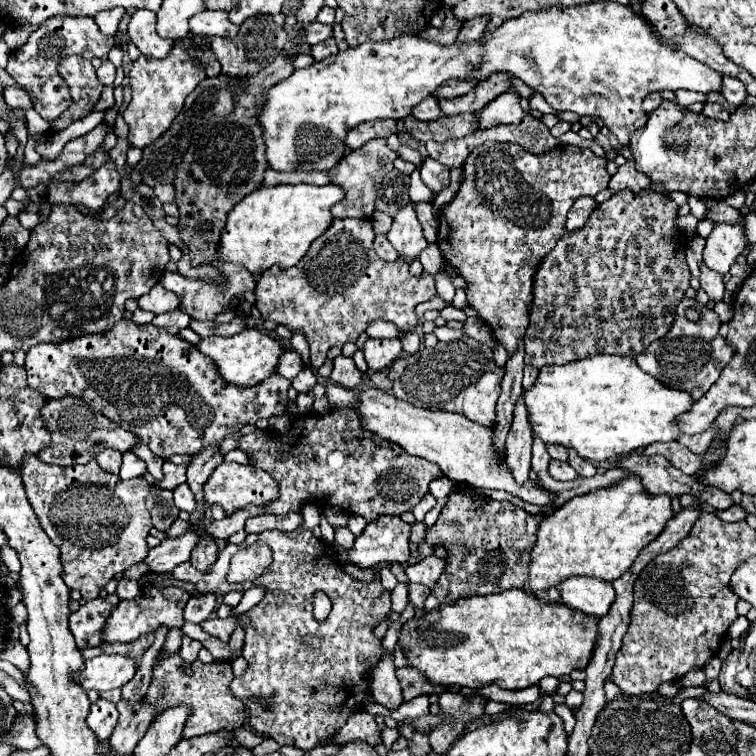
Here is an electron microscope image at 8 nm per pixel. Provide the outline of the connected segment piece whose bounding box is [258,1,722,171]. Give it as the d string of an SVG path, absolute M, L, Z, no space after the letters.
M594 1L568 9L552 5L552 9L540 9L540 13L524 13L512 21L504 21L500 29L492 31L488 41L480 37L462 47L458 43L446 47L416 35L402 35L388 41L366 41L364 45L340 51L320 63L312 63L306 69L296 69L288 79L266 91L266 103L258 117L264 129L268 163L274 171L330 171L344 159L344 155L348 155L346 133L356 125L376 119L406 119L412 113L412 107L432 95L444 81L484 81L498 71L522 79L528 87L542 93L556 111L600 117L622 147L630 147L630 133L640 129L648 119L648 113L642 109L642 101L648 93L664 89L710 93L720 91L722 87L722 75L718 71L686 53L676 53L660 45L648 23L630 7L612 1Z

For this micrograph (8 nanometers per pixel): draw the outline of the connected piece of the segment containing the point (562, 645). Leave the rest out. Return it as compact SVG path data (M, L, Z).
M510 589L500 595L466 597L458 599L456 605L442 605L422 619L410 619L400 633L398 643L404 647L410 665L424 671L432 683L438 685L462 685L470 689L480 689L484 685L496 683L502 689L526 689L536 685L542 677L562 677L570 675L574 669L586 669L598 639L598 617L584 617L562 603L548 603L536 599L520 589Z

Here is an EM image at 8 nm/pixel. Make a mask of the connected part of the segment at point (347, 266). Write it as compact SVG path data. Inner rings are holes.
M334 219L334 223L326 229L322 237L318 237L310 251L290 269L272 267L262 273L260 281L256 283L254 295L256 295L256 309L260 303L260 315L262 319L272 319L280 325L286 325L290 331L302 331L308 339L310 351L310 364L318 369L327 359L330 347L352 341L356 343L358 335L366 331L368 323L372 319L386 319L392 321L400 331L412 331L418 323L418 317L414 313L416 305L422 301L428 301L434 297L434 277L430 273L422 273L420 279L410 275L408 261L396 259L394 263L382 261L376 251L372 249L374 243L374 231L368 219Z

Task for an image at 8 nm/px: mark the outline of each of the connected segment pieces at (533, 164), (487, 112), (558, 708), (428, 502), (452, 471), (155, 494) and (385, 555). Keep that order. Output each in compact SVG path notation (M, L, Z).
M484 143L480 147L476 147L466 163L464 163L464 183L456 195L456 199L444 207L440 211L440 229L438 229L438 247L446 259L448 265L452 265L470 285L466 289L466 297L468 297L468 303L470 307L474 307L478 311L478 315L492 327L494 331L494 337L506 345L506 351L508 355L512 355L518 347L518 341L520 337L526 333L526 327L528 327L528 303L532 301L532 279L534 279L534 273L540 265L540 261L554 249L554 245L558 243L558 239L564 235L564 221L566 221L566 213L570 211L572 203L578 199L578 197L592 197L596 195L598 191L606 189L608 187L608 181L610 181L610 175L606 171L606 159L604 157L596 157L590 149L582 149L582 147L572 147L572 145L558 145L554 147L552 151L548 153L542 153L542 155L534 155L526 149L522 149L520 145L516 143Z
M514 91L502 93L496 97L490 105L486 105L482 111L480 129L490 129L496 125L508 125L508 123L520 123L524 117L524 111L520 107L520 97Z
M554 703L554 711L564 719L567 735L570 736L576 723L574 713L564 705L564 703Z
M428 493L428 495L426 495L426 497L424 497L424 499L422 499L414 509L412 509L412 513L414 513L416 521L424 521L424 515L426 515L434 505L436 505L436 499Z
M376 387L360 391L358 405L354 407L354 411L360 417L364 431L376 433L382 439L400 445L410 455L416 455L416 457L422 457L422 459L428 459L428 461L440 465L444 475L458 485L504 489L534 505L550 505L554 499L554 493L540 489L538 483L528 481L524 485L518 485L514 481L508 465L504 463L504 459L498 457L496 451L492 449L492 437L494 437L492 429L484 429L482 425L478 425L458 413L418 409Z
M152 485L148 497L146 497L146 507L152 515L152 525L158 531L168 531L168 525L172 525L172 521L178 519L180 509L174 507L174 499L172 499L172 491L160 491L158 485Z
M382 515L368 523L346 555L352 563L364 569L384 561L406 563L410 557L410 525L400 517Z

